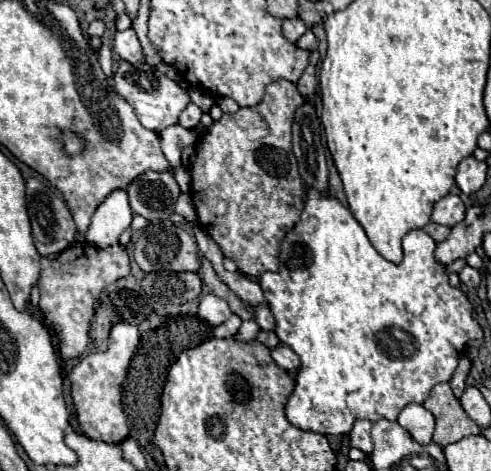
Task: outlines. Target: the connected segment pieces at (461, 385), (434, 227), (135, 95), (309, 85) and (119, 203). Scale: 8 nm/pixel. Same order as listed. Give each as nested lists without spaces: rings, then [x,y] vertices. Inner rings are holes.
[[[462,356],[460,364],[458,364],[458,368],[456,368],[456,372],[454,372],[452,380],[450,380],[450,388],[452,388],[456,398],[462,398],[462,394],[466,390],[466,378],[468,378],[468,372],[470,372],[470,364],[472,364],[470,358]]]
[[[430,222],[424,230],[426,230],[426,232],[428,232],[436,242],[446,240],[448,234],[450,234],[450,228],[448,228],[448,226],[440,226],[440,224],[434,224],[434,222]]]
[[[122,60],[118,64],[112,80],[114,80],[116,92],[128,100],[128,104],[138,114],[140,122],[148,130],[154,130],[154,132],[162,132],[166,126],[176,124],[180,112],[190,102],[190,96],[188,96],[188,92],[184,88],[180,88],[174,80],[170,80],[168,76],[164,76],[158,68],[150,66],[146,60],[140,62],[140,64],[130,64],[130,62]]]
[[[312,50],[312,52],[310,52],[308,66],[306,66],[306,70],[302,72],[300,80],[296,82],[296,88],[298,88],[298,92],[300,92],[302,96],[314,94],[314,88],[316,88],[316,64],[318,64],[318,60],[320,60],[318,50]]]
[[[116,190],[94,212],[92,224],[86,232],[86,240],[98,248],[118,244],[120,234],[130,226],[132,210],[126,190]]]

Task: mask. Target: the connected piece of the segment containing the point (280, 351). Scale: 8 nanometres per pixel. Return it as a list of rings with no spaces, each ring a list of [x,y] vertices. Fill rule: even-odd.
[[[278,344],[276,348],[272,348],[272,358],[274,358],[276,364],[280,364],[280,368],[284,368],[288,372],[296,372],[298,366],[300,366],[300,358],[286,344]]]

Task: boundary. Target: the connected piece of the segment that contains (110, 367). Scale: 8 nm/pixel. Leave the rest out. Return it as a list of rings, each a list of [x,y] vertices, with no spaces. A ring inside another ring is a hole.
[[[126,322],[116,324],[110,330],[110,346],[106,352],[94,352],[80,358],[70,370],[68,380],[72,386],[72,400],[82,432],[88,438],[102,440],[106,444],[120,444],[128,438],[128,420],[122,412],[122,382],[126,380],[130,360],[140,342],[138,328]]]

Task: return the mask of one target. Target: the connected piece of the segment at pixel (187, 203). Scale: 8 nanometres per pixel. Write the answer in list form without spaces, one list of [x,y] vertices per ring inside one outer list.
[[[182,194],[182,196],[178,198],[174,212],[186,216],[188,224],[196,224],[196,212],[194,212],[194,206],[192,206],[192,198],[190,198],[190,194]]]

